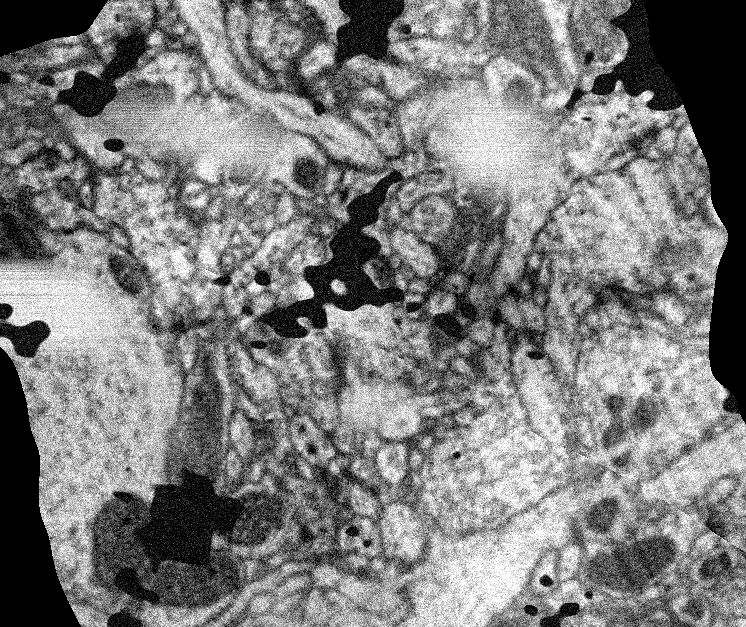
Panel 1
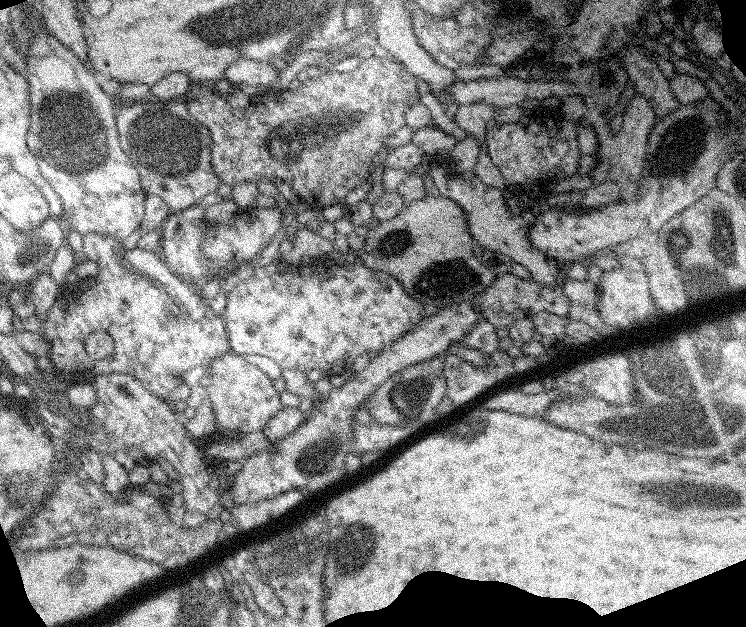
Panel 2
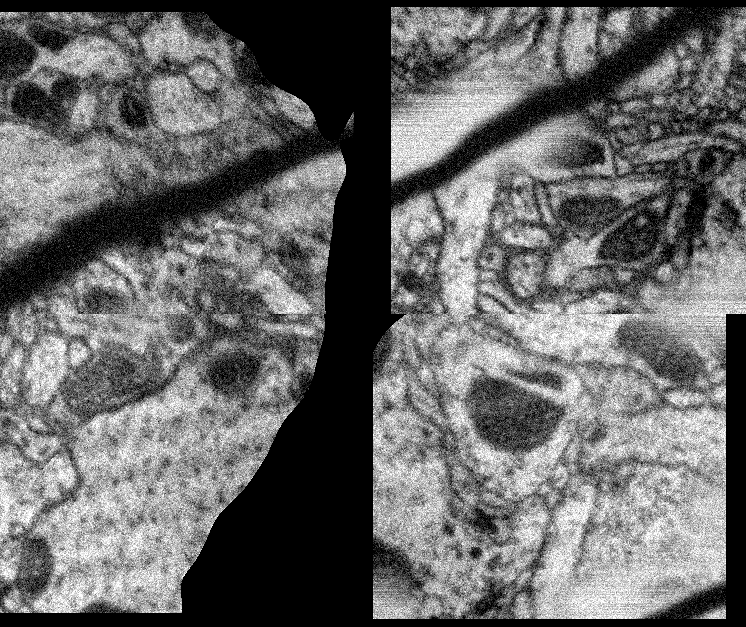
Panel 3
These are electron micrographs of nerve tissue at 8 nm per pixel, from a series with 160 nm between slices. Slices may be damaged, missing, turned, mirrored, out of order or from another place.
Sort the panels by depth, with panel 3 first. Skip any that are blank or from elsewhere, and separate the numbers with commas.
3, 1, 2

